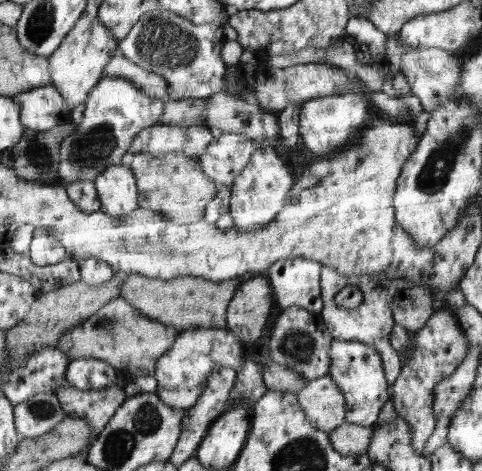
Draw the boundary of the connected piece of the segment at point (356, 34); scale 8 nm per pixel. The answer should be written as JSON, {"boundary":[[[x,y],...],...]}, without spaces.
{"boundary":[[[360,16],[349,17],[346,24],[346,35],[348,39],[353,42],[360,42],[368,45],[368,52],[371,52],[374,60],[381,61],[382,58],[386,58],[386,34],[381,32],[375,25],[369,20],[361,18]]]}

